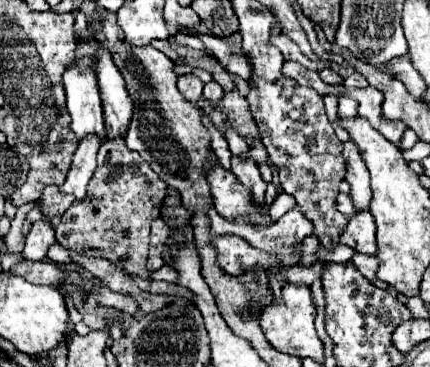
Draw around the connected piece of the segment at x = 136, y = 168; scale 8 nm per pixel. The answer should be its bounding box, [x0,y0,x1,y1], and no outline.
[56,139,168,281]

